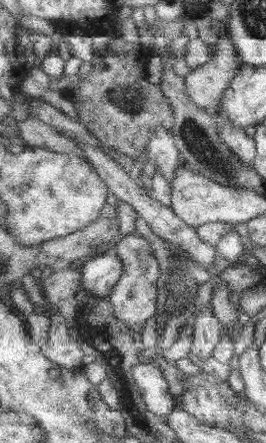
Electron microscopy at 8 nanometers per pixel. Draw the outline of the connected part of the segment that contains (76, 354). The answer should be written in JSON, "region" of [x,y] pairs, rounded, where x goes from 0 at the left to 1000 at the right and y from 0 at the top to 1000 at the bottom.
{"region":[[[203,702],[192,711],[192,745],[177,777],[158,781],[165,801],[229,826],[259,828],[312,824],[316,790],[289,779],[267,761],[263,738],[237,711]]]}

